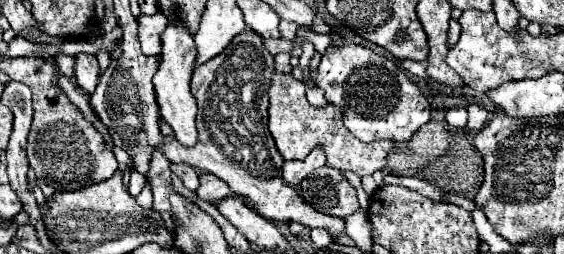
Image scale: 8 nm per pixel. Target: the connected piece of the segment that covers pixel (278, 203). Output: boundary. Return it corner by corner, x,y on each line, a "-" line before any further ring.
245,29
243,33
235,35
235,39
227,45
227,51
223,51
223,55
215,55
215,59
209,59
207,63
195,67
193,71
191,93
195,95
197,105
199,105
199,111
197,111
199,141
197,145
187,149
183,145
173,145
173,139
165,137
159,149
165,153
165,157
171,163
189,163
191,167
197,167
205,173
213,173
215,177
223,179
235,195
247,199
259,215
271,221
283,221
283,223
297,221
305,225
307,229
325,229
333,237
343,235
345,219
319,213
317,209
311,207
311,203
307,203
301,195
297,195
297,191
289,183
281,181
281,167
285,159
279,155
275,141
267,129
267,111
269,111
267,87
271,87
273,75
275,75
275,61
273,61
273,55
267,51
263,39
259,39
259,35
255,35
255,31
251,29

